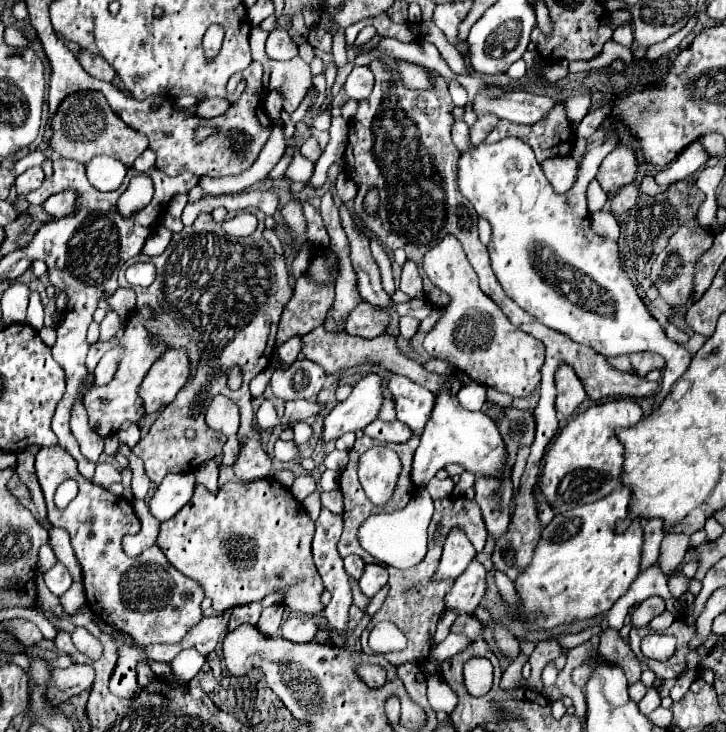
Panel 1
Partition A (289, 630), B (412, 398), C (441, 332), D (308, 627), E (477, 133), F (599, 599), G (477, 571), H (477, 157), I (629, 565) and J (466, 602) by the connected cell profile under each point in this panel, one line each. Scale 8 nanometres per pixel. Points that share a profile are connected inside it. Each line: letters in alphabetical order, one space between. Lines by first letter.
A D
B
C
E
F I
G J
H

